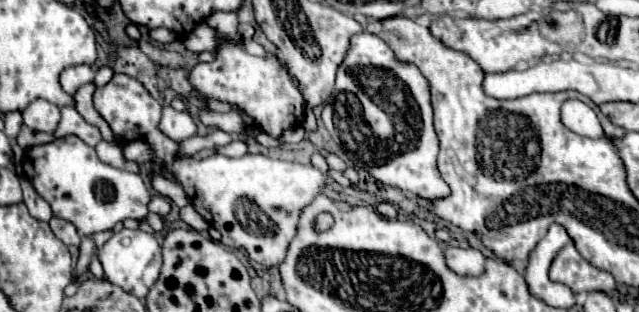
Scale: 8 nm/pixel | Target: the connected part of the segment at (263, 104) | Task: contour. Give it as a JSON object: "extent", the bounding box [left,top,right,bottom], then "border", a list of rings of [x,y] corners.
{"extent":[188,41,296,139],"border":[[[228,41],[220,45],[212,63],[198,63],[188,77],[190,83],[202,95],[214,101],[226,101],[230,105],[236,105],[238,109],[248,113],[274,139],[278,139],[284,133],[284,129],[296,123],[296,105],[292,103],[288,91],[286,67],[276,57],[256,57],[246,53],[240,45]]]}

